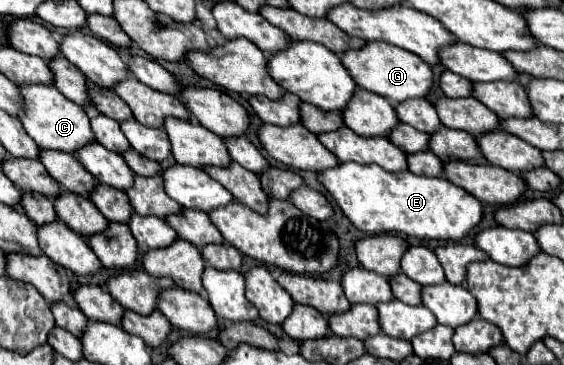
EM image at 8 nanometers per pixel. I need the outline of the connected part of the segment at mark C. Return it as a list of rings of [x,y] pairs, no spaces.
[[[30,85],[30,87],[20,87],[20,93],[24,97],[24,109],[18,119],[22,121],[26,133],[38,143],[40,149],[76,153],[82,147],[92,145],[96,141],[84,107],[74,105],[70,99],[66,99],[62,93],[58,93],[58,89],[46,87],[46,85],[42,85],[42,87]]]

